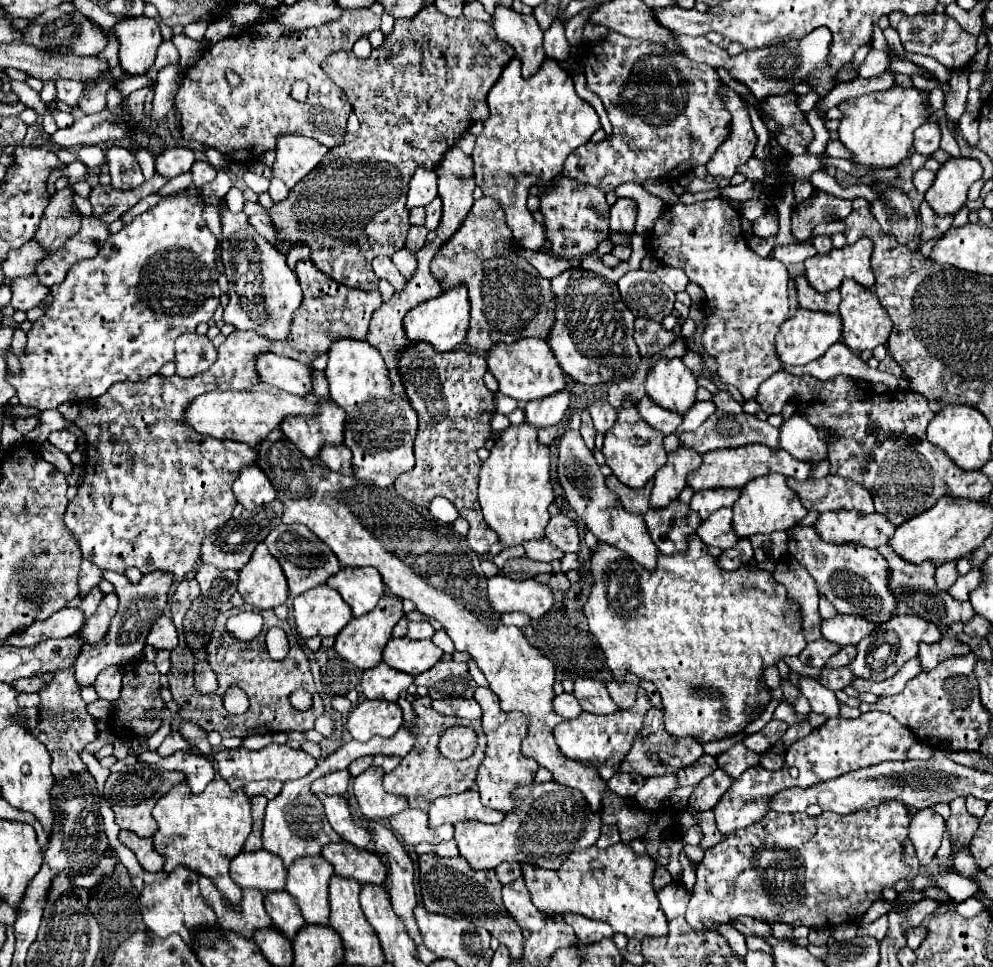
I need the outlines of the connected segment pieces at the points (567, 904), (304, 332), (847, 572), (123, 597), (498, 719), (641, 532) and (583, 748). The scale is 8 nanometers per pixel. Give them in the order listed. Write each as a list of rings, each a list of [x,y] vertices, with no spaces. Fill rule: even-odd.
[[[623,842],[605,850],[591,846],[573,852],[559,870],[543,870],[539,866],[529,868],[529,864],[523,864],[527,890],[541,912],[549,916],[563,912],[583,914],[593,920],[603,920],[615,932],[623,932],[637,940],[667,936],[667,920],[651,884],[653,872],[655,862],[649,856],[635,856],[635,852]]]
[[[309,258],[299,260],[295,266],[295,272],[303,288],[303,302],[295,310],[289,336],[285,340],[271,340],[271,352],[279,356],[295,358],[303,364],[311,364],[317,356],[327,352],[333,342],[341,338],[367,340],[371,316],[383,304],[379,290],[359,292],[355,288],[347,288],[331,280],[327,274],[319,272],[319,268],[315,268],[315,264]]]
[[[797,526],[787,530],[789,554],[815,578],[815,584],[823,596],[837,608],[839,614],[859,614],[867,620],[881,624],[889,620],[897,600],[887,588],[887,562],[885,558],[867,546],[843,542],[825,542],[815,526]]]
[[[103,570],[103,578],[113,584],[115,594],[119,596],[119,612],[111,620],[109,632],[105,634],[103,640],[99,640],[95,644],[87,642],[83,646],[83,650],[75,662],[75,678],[79,680],[81,686],[93,684],[97,674],[103,668],[107,668],[109,664],[125,666],[125,664],[141,658],[141,650],[145,646],[147,632],[151,630],[151,624],[155,624],[155,620],[163,614],[163,608],[167,604],[167,594],[169,594],[169,588],[173,582],[165,572],[151,572],[151,574],[143,576],[143,580],[139,584],[131,584],[123,574],[117,574],[111,570]]]
[[[479,686],[475,690],[475,700],[479,702],[479,706],[483,710],[481,722],[483,722],[483,732],[487,736],[485,758],[483,758],[483,762],[479,766],[479,774],[477,774],[479,794],[483,798],[483,804],[489,804],[491,808],[497,808],[501,812],[509,812],[513,806],[511,788],[515,784],[531,782],[533,774],[539,768],[539,764],[535,764],[535,760],[525,758],[521,754],[521,738],[527,732],[527,722],[523,720],[521,712],[503,712],[499,708],[499,700],[495,700],[495,694],[489,688]]]
[[[567,430],[559,440],[559,458],[557,458],[557,480],[563,488],[563,496],[567,498],[573,512],[585,522],[585,526],[597,536],[597,540],[617,546],[619,550],[627,552],[645,568],[655,568],[657,562],[657,548],[647,532],[645,520],[639,514],[631,514],[623,508],[615,492],[611,492],[605,484],[605,476],[601,466],[597,464],[593,452],[585,446],[583,438],[575,430]]]
[[[639,688],[637,700],[635,700],[635,706],[633,706],[633,708],[617,710],[617,712],[613,712],[613,714],[581,712],[577,718],[565,720],[565,722],[561,722],[561,724],[553,730],[555,740],[557,740],[557,746],[561,748],[561,752],[563,752],[567,758],[591,762],[591,764],[597,768],[597,772],[601,774],[601,778],[603,778],[603,780],[609,780],[609,778],[617,772],[619,762],[623,760],[623,756],[629,752],[631,740],[633,740],[635,732],[639,732],[639,726],[641,726],[641,722],[643,722],[643,716],[645,716],[647,708],[651,708],[649,696],[647,696],[647,692],[645,692],[643,688]]]

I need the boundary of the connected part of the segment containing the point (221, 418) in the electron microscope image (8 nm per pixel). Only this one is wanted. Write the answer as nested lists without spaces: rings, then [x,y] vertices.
[[[265,382],[255,384],[253,388],[239,392],[239,390],[213,390],[197,396],[185,410],[185,424],[197,430],[203,436],[213,436],[221,440],[237,440],[249,446],[257,446],[265,436],[279,426],[283,416],[311,416],[317,410],[313,402],[307,398],[289,394],[285,390],[273,388]]]

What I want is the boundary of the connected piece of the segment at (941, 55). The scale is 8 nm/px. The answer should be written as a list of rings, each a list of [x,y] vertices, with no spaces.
[[[891,12],[889,24],[899,32],[903,48],[913,54],[925,54],[941,62],[949,70],[969,68],[973,56],[977,54],[977,38],[959,26],[959,22],[947,14],[917,14],[907,16],[903,12]]]

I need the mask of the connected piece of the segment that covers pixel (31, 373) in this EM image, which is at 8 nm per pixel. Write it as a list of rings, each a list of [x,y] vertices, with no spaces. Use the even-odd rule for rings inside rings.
[[[201,194],[163,198],[117,234],[111,234],[95,258],[75,264],[67,272],[67,280],[51,288],[51,306],[27,332],[27,346],[19,356],[21,374],[7,376],[7,382],[17,390],[21,406],[43,412],[63,402],[95,400],[123,380],[145,380],[175,358],[173,342],[179,334],[195,332],[197,324],[213,318],[221,294],[213,254],[217,238],[203,222],[201,198]]]

